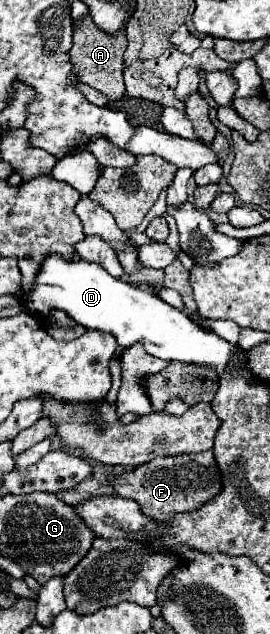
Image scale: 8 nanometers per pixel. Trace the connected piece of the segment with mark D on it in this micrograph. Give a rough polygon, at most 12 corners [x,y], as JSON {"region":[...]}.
{"region":[[48,254],[30,316],[62,310],[122,348],[218,376],[238,346],[82,258]]}

